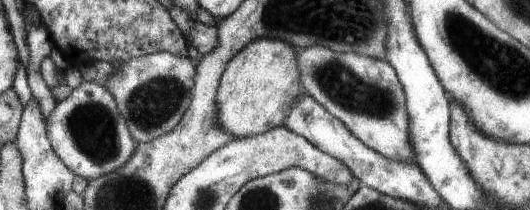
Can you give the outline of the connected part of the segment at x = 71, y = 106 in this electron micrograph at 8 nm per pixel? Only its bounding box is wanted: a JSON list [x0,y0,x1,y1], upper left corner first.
[46,81,136,181]

